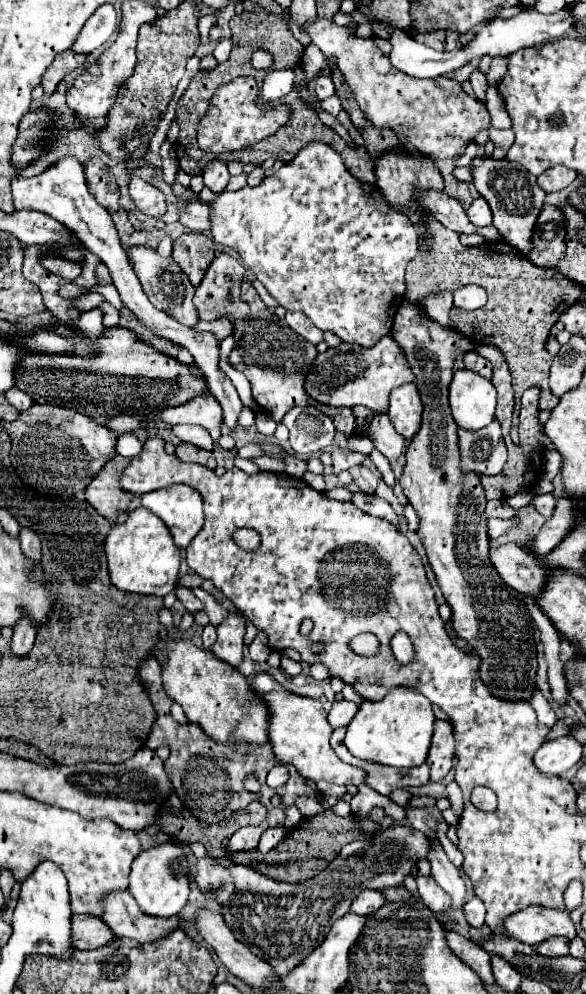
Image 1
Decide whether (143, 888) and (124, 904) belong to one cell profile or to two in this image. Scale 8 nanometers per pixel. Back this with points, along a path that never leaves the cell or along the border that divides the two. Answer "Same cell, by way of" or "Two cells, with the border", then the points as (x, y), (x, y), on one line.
Two cells, with the border (128, 890), (145, 915), (167, 918), (180, 914)

